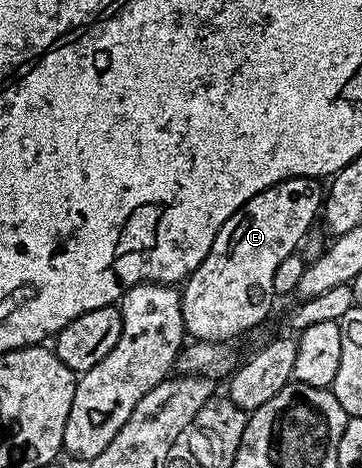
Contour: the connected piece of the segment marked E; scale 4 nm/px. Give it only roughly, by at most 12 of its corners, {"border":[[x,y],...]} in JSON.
{"border":[[325,187],[246,200],[182,286],[184,328],[224,342],[262,325],[274,274]]}

